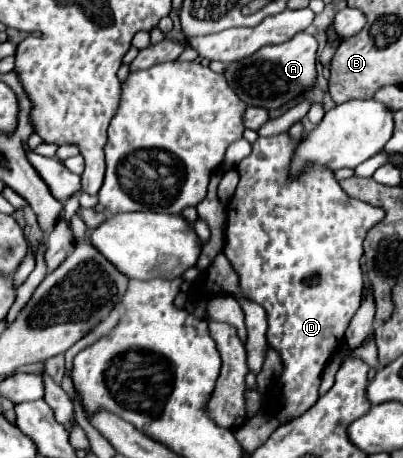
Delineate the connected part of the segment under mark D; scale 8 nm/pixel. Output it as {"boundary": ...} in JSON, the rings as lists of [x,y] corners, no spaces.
{"boundary":[[[287,133],[259,137],[253,143],[251,155],[237,165],[239,185],[229,201],[223,247],[223,255],[239,277],[243,295],[267,311],[267,341],[283,361],[283,371],[275,387],[267,393],[269,401],[279,403],[277,411],[273,411],[279,425],[291,423],[317,403],[323,367],[337,351],[339,341],[343,341],[345,329],[361,303],[363,271],[359,261],[363,255],[363,239],[385,217],[381,207],[349,197],[331,171],[309,169],[305,175],[289,181],[287,167],[295,145]]]}

